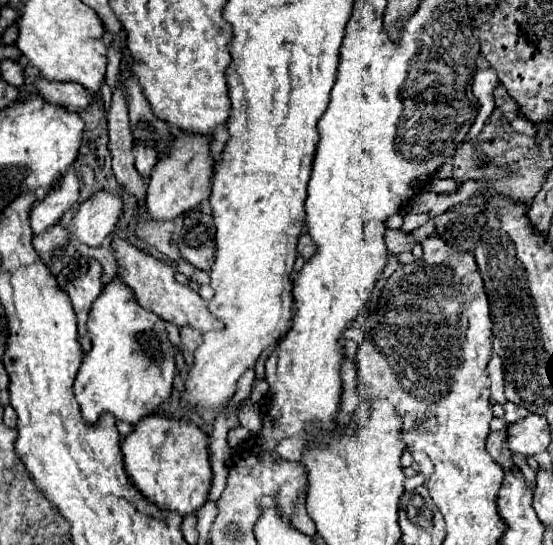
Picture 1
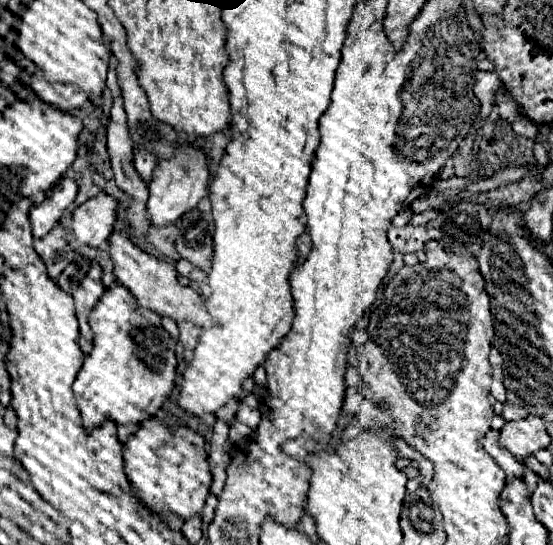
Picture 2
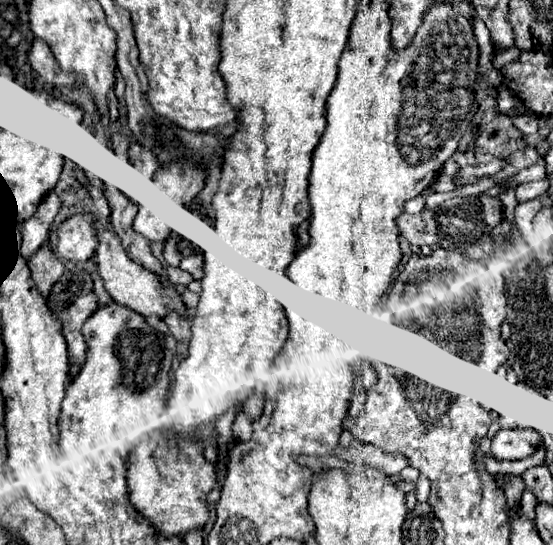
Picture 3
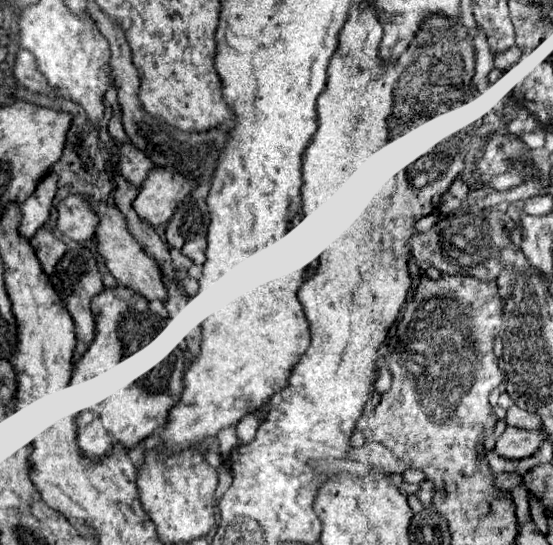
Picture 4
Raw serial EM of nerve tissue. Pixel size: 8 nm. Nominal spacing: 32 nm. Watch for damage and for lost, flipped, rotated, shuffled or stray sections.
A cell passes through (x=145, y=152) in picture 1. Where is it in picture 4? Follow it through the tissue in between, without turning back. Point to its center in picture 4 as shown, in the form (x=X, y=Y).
(x=133, y=164)

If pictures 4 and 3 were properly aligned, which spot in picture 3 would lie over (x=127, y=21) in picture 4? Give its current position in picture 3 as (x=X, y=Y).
(x=136, y=18)

